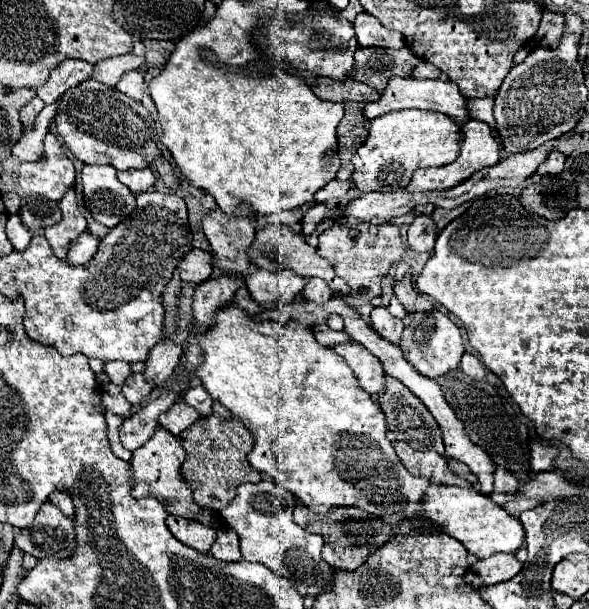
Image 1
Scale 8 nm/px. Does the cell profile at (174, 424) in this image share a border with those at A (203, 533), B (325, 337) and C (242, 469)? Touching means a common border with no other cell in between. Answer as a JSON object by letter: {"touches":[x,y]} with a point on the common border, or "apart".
{"A":"apart","B":"apart","C":{"touches":[190,427]}}

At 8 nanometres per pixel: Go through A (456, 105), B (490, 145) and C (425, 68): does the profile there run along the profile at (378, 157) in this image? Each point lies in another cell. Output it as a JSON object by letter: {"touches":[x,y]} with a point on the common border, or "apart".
{"A":{"touches":[418,109]},"B":{"touches":[440,165]},"C":"apart"}

